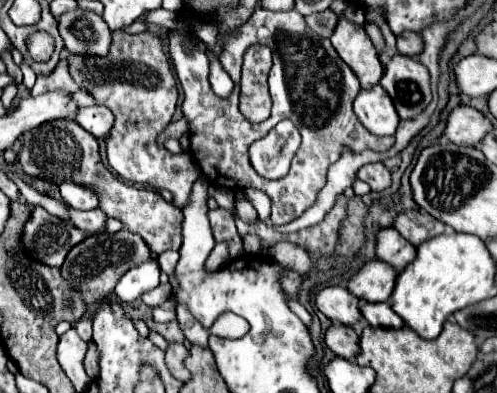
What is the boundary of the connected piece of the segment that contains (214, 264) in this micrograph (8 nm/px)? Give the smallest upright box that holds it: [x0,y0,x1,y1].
[207,242,229,270]

